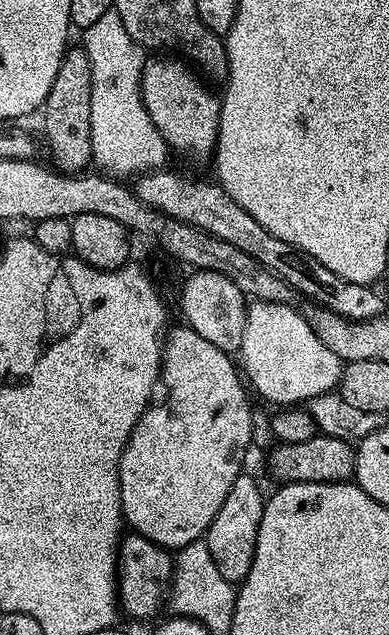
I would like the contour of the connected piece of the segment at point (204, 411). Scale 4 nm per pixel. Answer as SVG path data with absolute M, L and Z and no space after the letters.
M186 324L171 328L164 339L159 380L163 392L165 388L165 401L146 408L119 462L124 523L128 527L130 524L136 535L163 548L180 550L202 539L211 522L215 522L215 514L219 514L219 506L223 506L231 486L235 486L235 478L242 475L241 463L253 440L253 412L249 409L249 396L241 385L242 373L236 363L233 365L233 360L230 353L219 350Z

